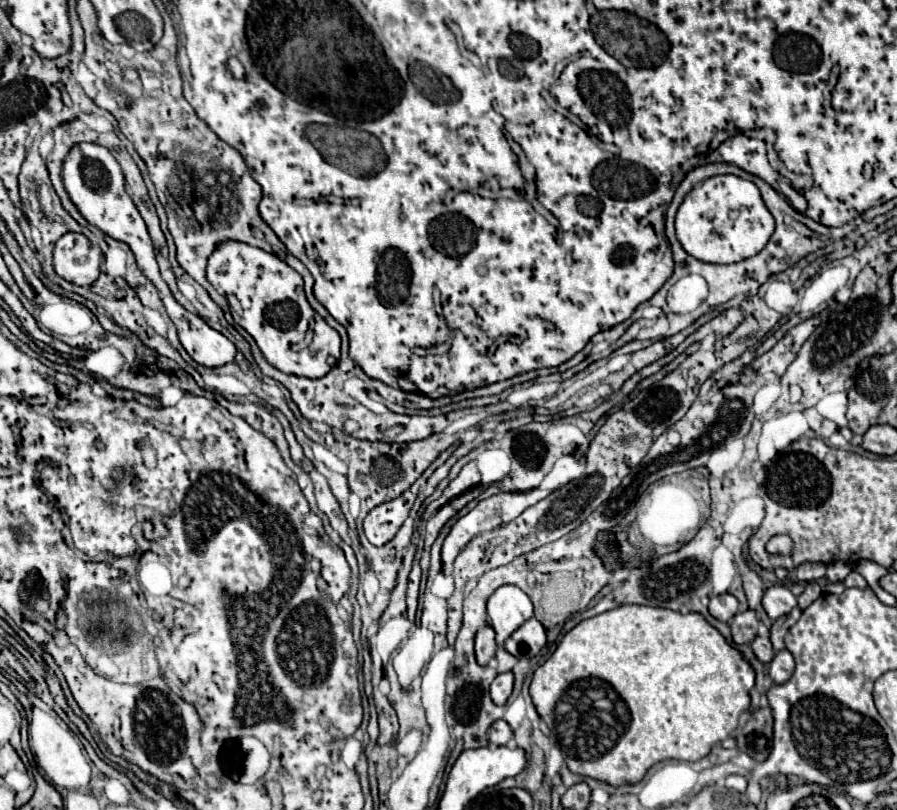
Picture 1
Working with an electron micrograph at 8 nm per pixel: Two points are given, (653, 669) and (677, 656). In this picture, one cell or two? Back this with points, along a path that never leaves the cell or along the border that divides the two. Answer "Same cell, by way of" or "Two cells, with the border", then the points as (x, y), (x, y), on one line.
Same cell, by way of (666, 667)

